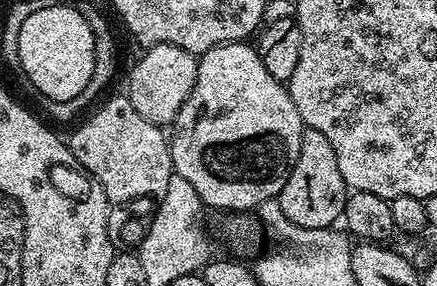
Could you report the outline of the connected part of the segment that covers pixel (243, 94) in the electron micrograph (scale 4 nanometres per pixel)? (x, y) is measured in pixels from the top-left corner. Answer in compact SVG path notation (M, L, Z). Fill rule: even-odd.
M249 41L220 44L216 48L204 52L198 58L196 84L192 88L188 100L184 100L184 108L180 108L180 112L174 117L172 123L174 138L172 134L169 139L170 159L174 165L175 174L178 174L184 180L188 180L188 184L192 184L192 188L196 188L200 200L207 207L215 206L216 209L222 210L221 212L254 212L261 208L265 202L277 199L278 194L284 188L284 184L296 164L296 156L300 156L300 140L302 139L303 129L302 117L300 112L296 112L296 104L292 104L289 89L283 83L277 82L268 73L268 68L264 68L257 49Z

